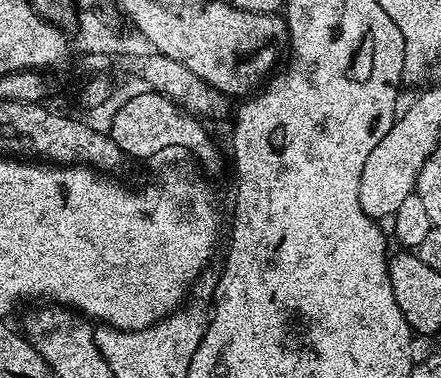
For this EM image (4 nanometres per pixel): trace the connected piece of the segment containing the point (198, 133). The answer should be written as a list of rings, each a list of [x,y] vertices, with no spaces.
[[[149,90],[147,93],[132,97],[127,103],[123,104],[123,107],[114,115],[109,134],[112,141],[128,158],[147,159],[161,152],[165,147],[165,143],[175,143],[177,146],[191,152],[201,166],[215,173],[222,167],[223,159],[218,147],[211,141],[203,127],[205,125],[201,119],[188,114],[183,107],[179,107],[163,94],[157,94],[157,92]]]

